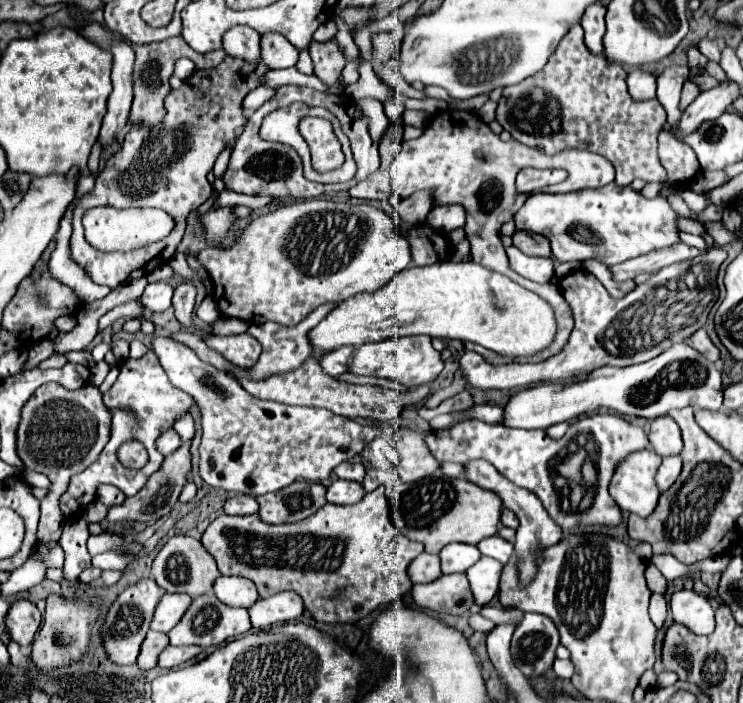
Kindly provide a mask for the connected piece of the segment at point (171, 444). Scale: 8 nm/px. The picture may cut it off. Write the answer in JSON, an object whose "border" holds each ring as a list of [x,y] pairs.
{"border":[[[170,428],[170,430],[166,430],[158,440],[156,440],[156,446],[158,446],[158,450],[164,454],[164,456],[168,456],[172,450],[176,450],[178,446],[182,444],[182,440],[180,440],[180,436]]]}

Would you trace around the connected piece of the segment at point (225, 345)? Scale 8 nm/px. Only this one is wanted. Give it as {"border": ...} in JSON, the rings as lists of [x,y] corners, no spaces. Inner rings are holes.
{"border":[[[250,334],[238,336],[208,336],[206,346],[214,352],[220,352],[230,364],[238,368],[252,368],[260,356],[260,342]]]}

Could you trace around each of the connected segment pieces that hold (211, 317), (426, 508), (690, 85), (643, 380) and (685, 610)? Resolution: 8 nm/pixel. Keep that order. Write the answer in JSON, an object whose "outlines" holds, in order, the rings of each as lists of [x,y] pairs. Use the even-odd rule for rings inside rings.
{"outlines":[[[[206,296],[204,300],[202,300],[202,304],[198,306],[198,310],[196,310],[196,316],[202,320],[202,322],[206,322],[206,324],[212,324],[220,314],[216,312],[216,302],[210,298],[210,296]]],[[[428,476],[410,484],[396,484],[390,492],[390,518],[400,534],[422,542],[428,554],[438,554],[450,542],[478,544],[498,532],[502,500],[464,478]]],[[[686,80],[684,82],[684,88],[682,88],[682,100],[680,100],[680,110],[684,112],[686,110],[686,106],[690,104],[690,102],[694,102],[696,100],[696,96],[700,94],[700,88],[698,88],[698,84],[696,82],[692,82],[692,80]]],[[[682,342],[682,344],[674,344],[672,348],[668,348],[666,352],[662,352],[660,356],[656,356],[656,358],[644,362],[644,364],[636,364],[636,366],[628,366],[628,368],[604,366],[604,368],[598,368],[596,372],[592,372],[592,374],[588,374],[586,378],[580,378],[580,380],[540,384],[540,386],[534,386],[534,388],[520,390],[504,406],[502,426],[522,428],[522,430],[548,428],[548,426],[554,426],[554,424],[560,424],[560,422],[574,420],[580,414],[590,414],[590,412],[594,412],[594,410],[598,410],[602,406],[610,408],[610,410],[614,410],[618,414],[624,414],[624,416],[638,416],[638,418],[648,418],[648,420],[664,416],[672,408],[684,408],[684,406],[720,410],[722,408],[722,372],[716,368],[716,364],[708,362],[704,356],[700,356],[700,352],[696,352],[694,348],[690,348],[688,344]],[[674,362],[688,364],[686,372],[684,372],[684,368],[680,368],[680,374],[688,374],[688,376],[680,376],[680,378],[676,378],[674,384],[670,384],[668,374],[670,374],[670,366]]],[[[694,590],[674,592],[670,602],[674,620],[684,624],[694,634],[710,634],[714,632],[714,608]]]]}

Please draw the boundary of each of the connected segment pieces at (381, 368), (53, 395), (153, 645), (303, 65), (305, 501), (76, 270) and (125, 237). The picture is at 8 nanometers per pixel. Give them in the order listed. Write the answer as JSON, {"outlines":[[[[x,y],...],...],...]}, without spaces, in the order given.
{"outlines":[[[[426,335],[390,338],[376,342],[374,346],[360,346],[354,350],[350,360],[350,372],[354,374],[390,378],[408,388],[436,380],[442,368],[444,368],[444,362],[440,358],[440,352],[432,348],[432,342]]],[[[44,384],[24,404],[16,430],[18,456],[28,470],[42,472],[50,478],[48,494],[40,500],[40,524],[36,532],[40,544],[60,540],[64,518],[58,508],[58,498],[66,492],[74,474],[84,472],[98,460],[102,448],[110,440],[110,424],[112,410],[102,402],[102,394],[96,386],[84,386],[70,392],[58,384]]],[[[148,632],[142,648],[140,648],[140,656],[138,656],[138,666],[140,670],[150,670],[156,666],[158,662],[158,654],[168,646],[168,636],[162,632]]],[[[308,48],[300,50],[300,60],[298,60],[296,68],[298,68],[302,74],[314,74],[314,66],[312,66],[312,60],[310,60],[310,54],[308,54]]],[[[296,482],[272,494],[258,496],[258,516],[268,524],[304,520],[326,504],[326,488],[312,482]]],[[[74,204],[68,208],[68,212],[64,214],[64,220],[60,222],[60,230],[56,234],[56,250],[50,256],[50,268],[52,268],[52,276],[56,276],[58,280],[64,280],[76,292],[76,296],[80,296],[80,300],[84,300],[84,304],[90,304],[90,300],[108,296],[112,292],[112,288],[94,284],[90,280],[88,272],[70,258],[72,210],[74,210]]],[[[92,208],[82,218],[86,240],[102,252],[132,250],[148,242],[148,208]]]]}

